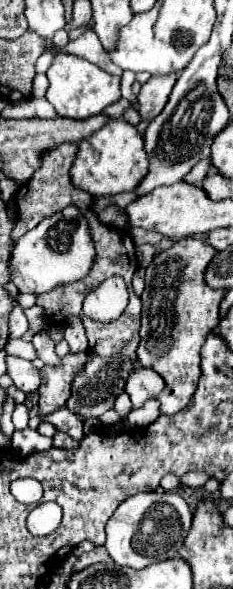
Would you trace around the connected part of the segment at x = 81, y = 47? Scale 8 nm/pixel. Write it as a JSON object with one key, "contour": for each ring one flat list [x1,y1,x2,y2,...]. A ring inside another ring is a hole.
{"contour":[[86,29,76,41,70,41,66,47,56,47,56,51,60,51,60,53,66,51,72,55,78,55,78,57,98,65,106,72,112,73,112,75,122,75,122,69,108,59,106,51,92,29]]}

